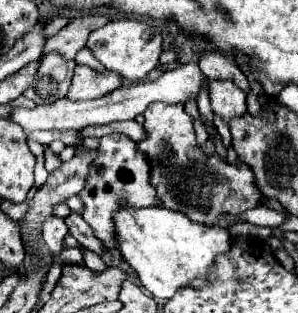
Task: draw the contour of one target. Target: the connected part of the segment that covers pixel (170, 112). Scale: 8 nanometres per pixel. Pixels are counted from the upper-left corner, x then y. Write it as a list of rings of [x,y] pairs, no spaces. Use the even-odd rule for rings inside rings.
[[[151,104],[145,110],[145,138],[137,142],[139,150],[143,150],[143,154],[147,154],[147,162],[151,162],[151,186],[155,186],[155,196],[161,198],[161,206],[169,208],[169,210],[179,210],[183,214],[187,214],[187,218],[191,218],[197,224],[207,224],[207,226],[219,226],[229,230],[233,224],[237,224],[235,218],[239,218],[245,210],[251,210],[259,204],[263,204],[267,198],[257,190],[255,184],[255,176],[251,172],[251,168],[245,162],[237,164],[229,164],[227,160],[223,160],[219,154],[205,154],[205,164],[197,164],[193,162],[193,138],[195,138],[195,126],[193,126],[193,118],[183,110],[183,104]],[[217,176],[221,178],[221,182],[225,182],[229,186],[229,192],[217,192]]]

